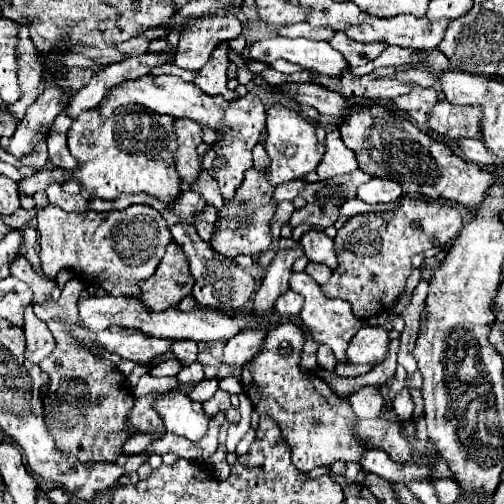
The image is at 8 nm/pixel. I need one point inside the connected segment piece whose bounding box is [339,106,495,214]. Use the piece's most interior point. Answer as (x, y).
(387, 146)

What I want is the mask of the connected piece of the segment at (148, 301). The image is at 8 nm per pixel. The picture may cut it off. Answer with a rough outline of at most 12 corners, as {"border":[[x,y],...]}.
{"border":[[169,244],[137,298],[149,312],[177,306],[193,290],[187,258]]}

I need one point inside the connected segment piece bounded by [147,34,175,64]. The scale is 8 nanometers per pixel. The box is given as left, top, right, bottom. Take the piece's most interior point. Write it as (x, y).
(160, 47)

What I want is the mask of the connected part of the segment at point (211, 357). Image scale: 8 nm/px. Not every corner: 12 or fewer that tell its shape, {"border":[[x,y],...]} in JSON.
{"border":[[201,342],[197,360],[221,364],[225,342]]}

